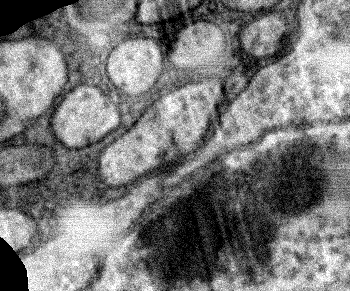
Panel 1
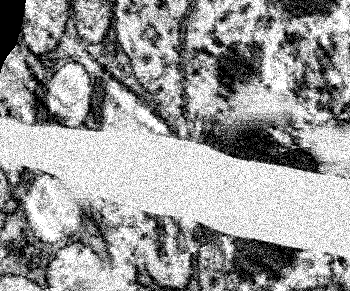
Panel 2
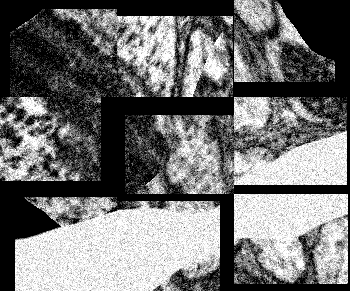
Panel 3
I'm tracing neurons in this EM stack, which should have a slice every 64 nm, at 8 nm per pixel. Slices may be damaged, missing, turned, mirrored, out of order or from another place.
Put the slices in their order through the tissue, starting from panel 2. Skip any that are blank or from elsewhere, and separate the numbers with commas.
2, 1, 3

